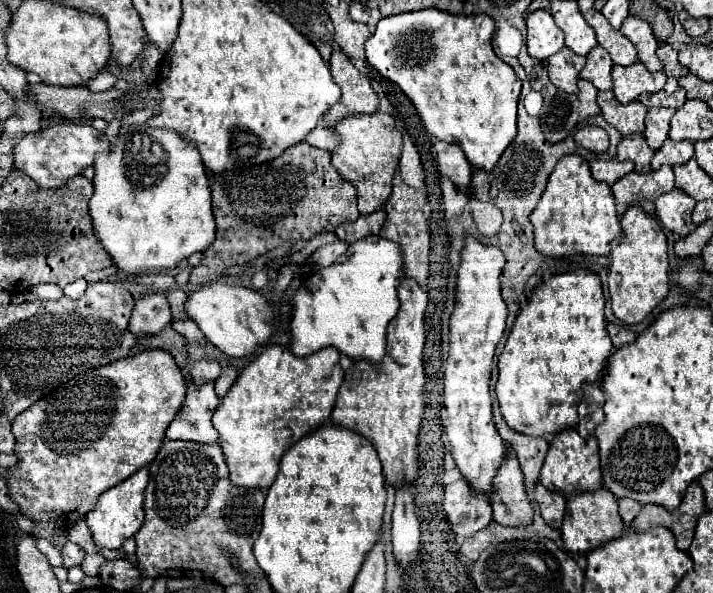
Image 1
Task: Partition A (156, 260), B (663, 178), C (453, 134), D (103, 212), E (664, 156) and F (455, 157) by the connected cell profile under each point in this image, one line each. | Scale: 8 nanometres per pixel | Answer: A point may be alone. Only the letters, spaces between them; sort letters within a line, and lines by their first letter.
A D
B
C
E
F

